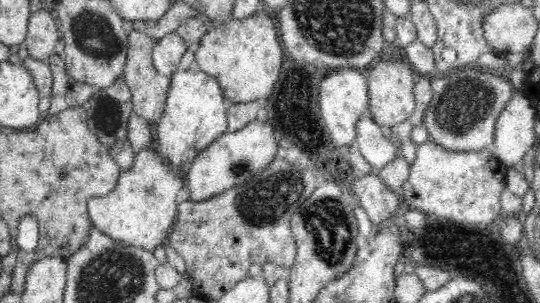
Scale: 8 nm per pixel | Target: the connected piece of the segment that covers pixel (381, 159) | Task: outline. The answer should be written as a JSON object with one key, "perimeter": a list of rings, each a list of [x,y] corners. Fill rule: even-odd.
{"perimeter":[[[362,112],[355,122],[354,140],[357,150],[370,166],[378,170],[384,168],[399,149],[386,139],[383,130],[367,112]]]}

